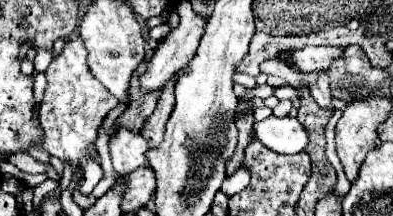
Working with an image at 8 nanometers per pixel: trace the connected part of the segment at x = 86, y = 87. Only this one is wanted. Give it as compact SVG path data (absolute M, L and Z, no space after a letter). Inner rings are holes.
M73 37L65 43L63 51L51 61L45 71L47 87L45 97L41 101L41 127L45 131L43 149L49 155L59 157L63 163L71 163L73 169L81 165L81 159L95 159L97 155L89 155L89 145L97 139L97 129L103 123L103 117L119 105L119 101L105 91L105 87L87 71L87 49L83 47L83 39Z

